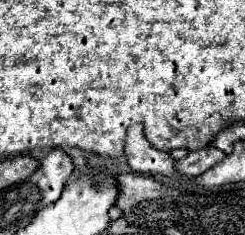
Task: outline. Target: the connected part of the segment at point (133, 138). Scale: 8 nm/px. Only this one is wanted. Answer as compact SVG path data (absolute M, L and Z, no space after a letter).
M133 125L127 129L127 139L125 139L125 155L127 163L135 173L143 175L163 175L163 177L173 177L177 179L179 173L175 171L173 163L175 159L169 153L163 153L155 149L143 133L141 125Z

